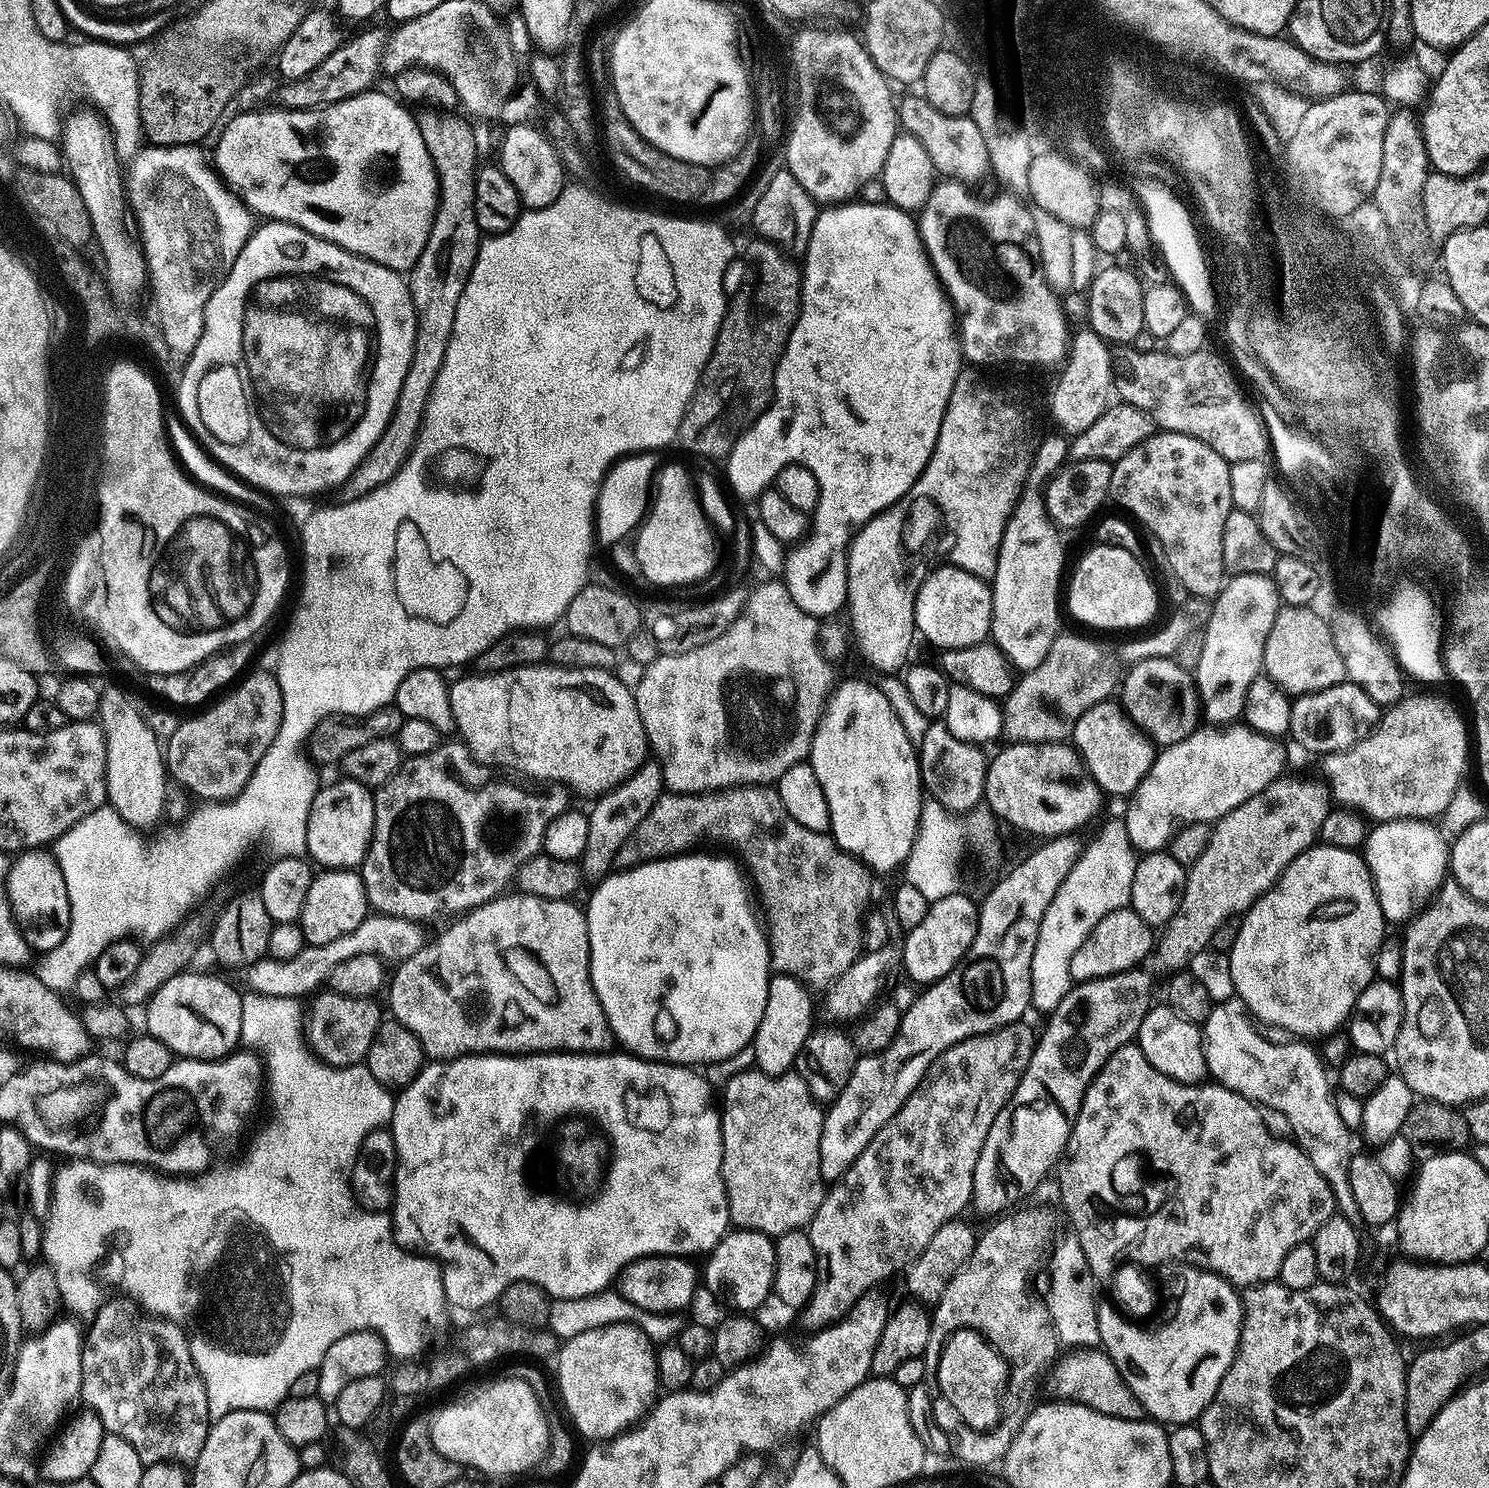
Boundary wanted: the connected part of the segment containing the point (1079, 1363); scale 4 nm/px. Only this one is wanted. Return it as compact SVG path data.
M1081 1348L1061 1355L1051 1365L1047 1373L1048 1392L1053 1401L1084 1404L1087 1408L1098 1410L1107 1416L1122 1418L1123 1420L1142 1420L1146 1413L1142 1402L1134 1398L1134 1390L1126 1386L1122 1374L1118 1374L1118 1366L1114 1366L1112 1359L1103 1350L1096 1348Z

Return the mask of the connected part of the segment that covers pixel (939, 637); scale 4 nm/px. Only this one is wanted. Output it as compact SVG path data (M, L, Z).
M953 564L937 566L929 572L916 595L916 630L925 636L936 650L983 644L992 631L992 590L975 572L955 568Z

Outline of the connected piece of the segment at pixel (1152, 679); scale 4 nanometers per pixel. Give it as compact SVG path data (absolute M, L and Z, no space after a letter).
M1163 656L1162 658L1150 658L1149 660L1138 660L1135 664L1127 669L1128 673L1123 673L1122 683L1118 688L1118 700L1122 705L1124 713L1135 722L1141 730L1148 735L1148 739L1157 746L1167 746L1182 742L1182 738L1186 738L1191 732L1195 732L1202 720L1202 705L1200 703L1200 693L1196 690L1196 682L1193 673L1187 672L1182 666L1176 664L1175 659Z

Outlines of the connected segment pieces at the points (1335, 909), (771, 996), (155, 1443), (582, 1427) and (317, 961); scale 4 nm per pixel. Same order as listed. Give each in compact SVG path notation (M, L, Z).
M1317 843L1300 852L1272 889L1243 913L1238 938L1234 938L1234 946L1228 953L1236 996L1261 1025L1293 1032L1296 1035L1293 1037L1323 1038L1339 1032L1347 1025L1358 994L1376 976L1376 952L1386 935L1384 927L1382 906L1363 855L1350 848Z
M773 975L766 990L766 1010L762 1010L762 1022L750 1045L750 1053L756 1059L755 1067L768 1076L783 1076L793 1071L798 1054L806 1038L814 1030L812 1024L813 993L803 982L793 976Z
M122 1298L115 1299L97 1310L92 1329L89 1332L87 1329L83 1337L80 1400L96 1412L109 1433L121 1436L138 1452L145 1466L169 1462L195 1465L208 1437L210 1417L206 1386L194 1366L188 1337L176 1324L147 1314L136 1316L137 1309L131 1303Z
M632 1324L602 1326L598 1330L586 1330L586 1334L578 1334L563 1341L554 1363L556 1363L556 1380L560 1383L560 1396L564 1399L562 1408L571 1427L577 1433L580 1431L586 1439L592 1440L588 1442L607 1442L613 1436L619 1436L620 1433L629 1431L641 1423L658 1399L656 1354L657 1349L648 1339L648 1335Z
M369 914L365 920L358 922L355 930L350 930L350 934L342 934L342 938L334 938L334 942L326 942L323 946L309 944L289 960L265 958L251 964L246 970L247 987L258 994L311 997L327 981L330 970L346 962L346 958L354 958L357 954L375 954L385 962L399 962L418 954L418 950L422 950L426 943L426 935L420 928L423 927L414 920Z

